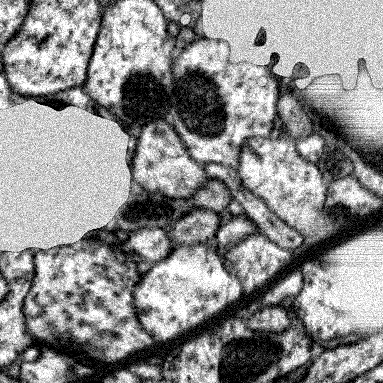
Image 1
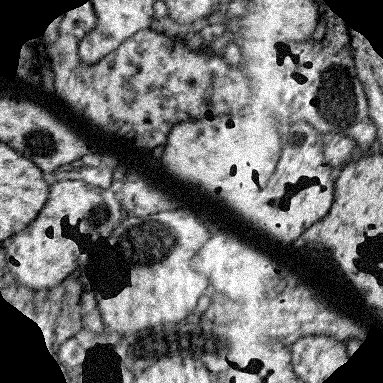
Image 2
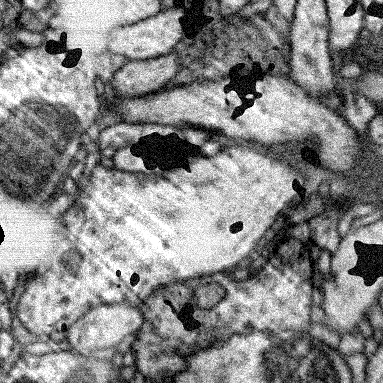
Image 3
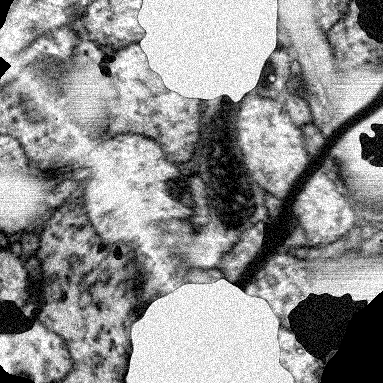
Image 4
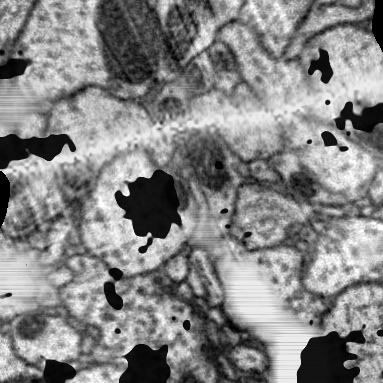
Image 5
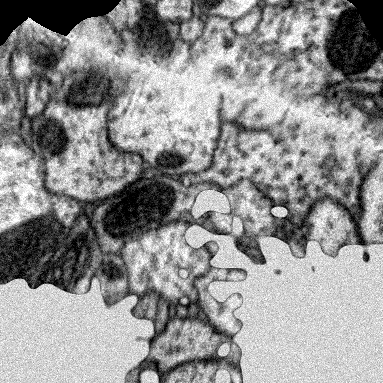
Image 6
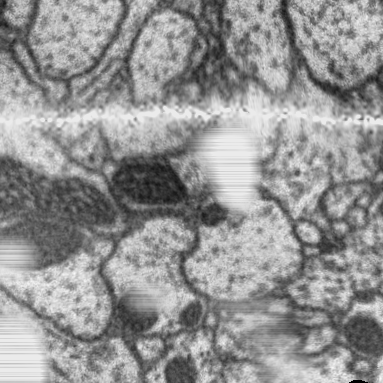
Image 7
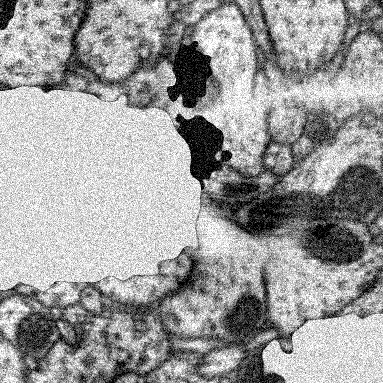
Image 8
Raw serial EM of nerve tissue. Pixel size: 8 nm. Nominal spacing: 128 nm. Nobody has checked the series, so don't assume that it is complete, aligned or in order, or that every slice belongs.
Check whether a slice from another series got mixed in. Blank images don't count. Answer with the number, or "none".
3

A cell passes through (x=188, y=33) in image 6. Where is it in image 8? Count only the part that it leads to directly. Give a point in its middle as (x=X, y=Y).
(x=73, y=316)

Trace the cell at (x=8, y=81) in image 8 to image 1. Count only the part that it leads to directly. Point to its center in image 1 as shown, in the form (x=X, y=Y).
(x=52, y=54)

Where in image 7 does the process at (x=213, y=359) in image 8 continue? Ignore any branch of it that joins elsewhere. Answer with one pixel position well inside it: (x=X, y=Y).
(x=150, y=349)

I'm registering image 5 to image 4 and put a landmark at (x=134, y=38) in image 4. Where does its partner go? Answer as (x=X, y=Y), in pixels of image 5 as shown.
(x=65, y=76)

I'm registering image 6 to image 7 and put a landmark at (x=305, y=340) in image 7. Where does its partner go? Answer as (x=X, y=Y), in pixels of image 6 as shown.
(x=180, y=18)

